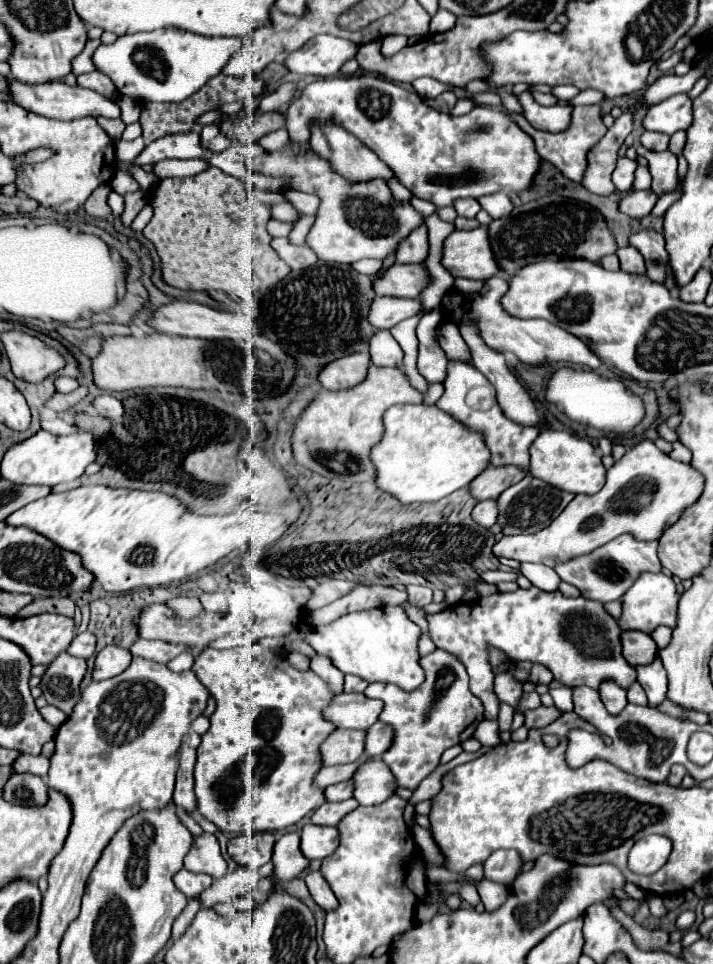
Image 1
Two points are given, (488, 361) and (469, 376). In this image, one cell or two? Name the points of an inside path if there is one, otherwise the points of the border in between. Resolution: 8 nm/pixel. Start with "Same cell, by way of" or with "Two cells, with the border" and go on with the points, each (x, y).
Two cells, with the border (471, 361), (479, 369), (479, 372), (482, 372), (485, 378), (494, 386), (497, 402), (503, 409), (504, 415), (517, 424), (534, 427)

